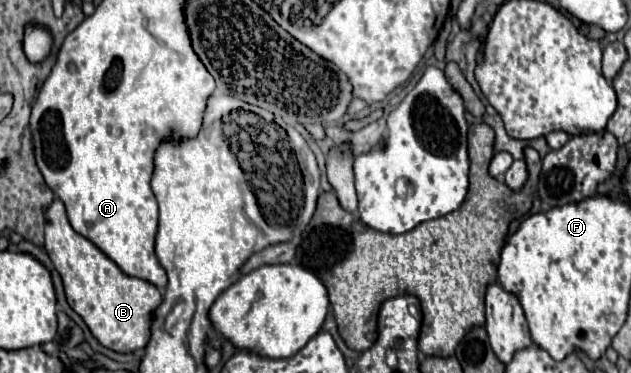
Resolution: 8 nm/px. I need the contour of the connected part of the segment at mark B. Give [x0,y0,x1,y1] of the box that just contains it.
[45,198,161,354]

